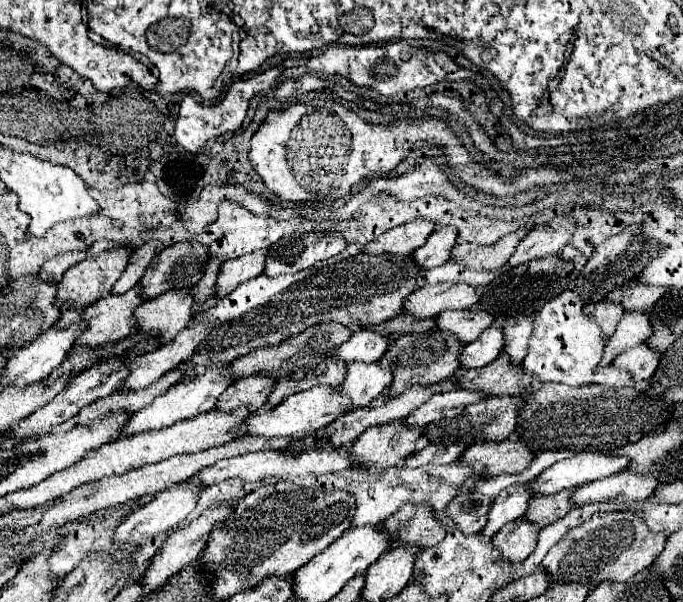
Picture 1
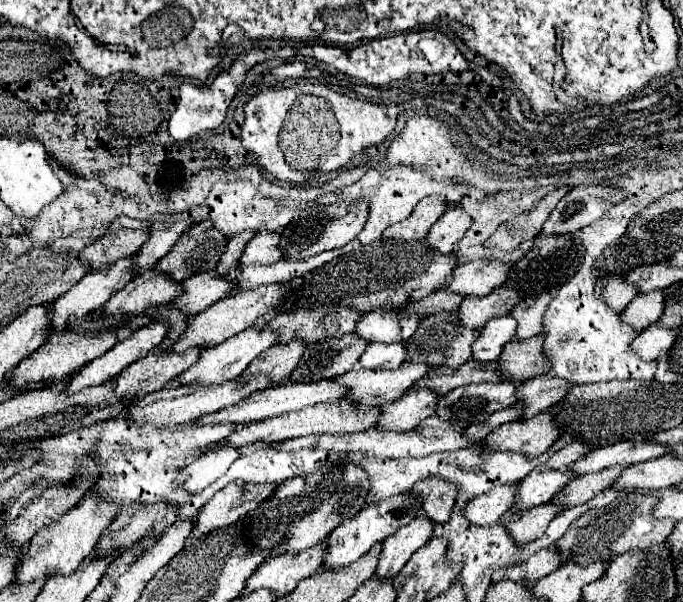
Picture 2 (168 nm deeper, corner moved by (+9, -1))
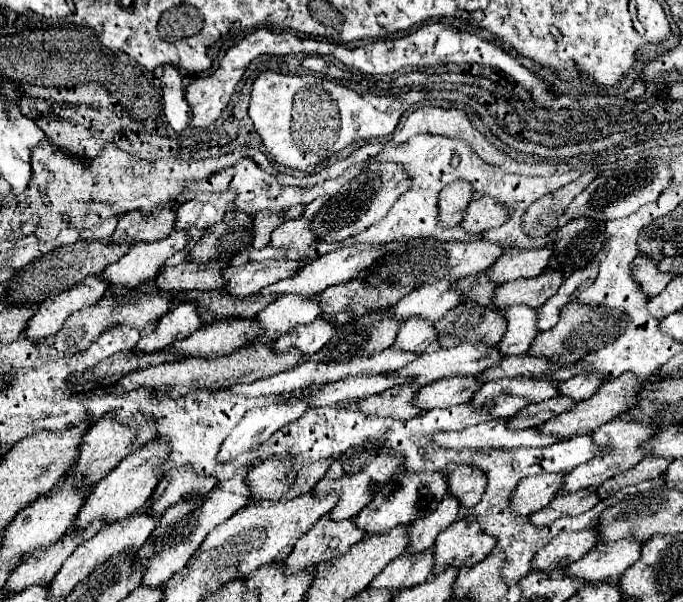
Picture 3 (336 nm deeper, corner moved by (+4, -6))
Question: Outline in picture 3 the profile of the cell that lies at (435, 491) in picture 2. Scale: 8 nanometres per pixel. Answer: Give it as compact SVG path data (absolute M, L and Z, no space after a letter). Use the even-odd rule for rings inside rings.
M449 463L449 471L445 471L445 481L447 493L453 495L461 507L477 505L487 485L487 479L485 475L481 475L481 471L457 463Z

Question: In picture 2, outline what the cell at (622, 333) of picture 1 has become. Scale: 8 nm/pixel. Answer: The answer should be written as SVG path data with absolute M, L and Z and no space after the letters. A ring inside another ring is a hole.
M652 290L648 294L638 294L622 312L624 322L634 326L638 332L658 322L664 312L664 290Z

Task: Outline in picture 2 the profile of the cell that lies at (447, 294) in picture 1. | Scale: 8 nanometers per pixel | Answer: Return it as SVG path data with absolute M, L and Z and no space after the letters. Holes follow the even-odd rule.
M474 260L462 264L454 270L448 286L450 292L458 292L464 296L484 296L490 294L494 288L502 286L508 278L512 262L498 262L498 260Z

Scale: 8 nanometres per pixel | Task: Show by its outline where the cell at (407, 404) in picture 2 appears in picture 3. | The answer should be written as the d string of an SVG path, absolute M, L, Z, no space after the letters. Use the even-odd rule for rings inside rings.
M447 377L435 383L429 383L427 387L421 387L417 391L417 399L413 405L421 407L423 411L431 409L445 409L451 405L461 405L471 401L473 393L481 387L481 383L475 377Z

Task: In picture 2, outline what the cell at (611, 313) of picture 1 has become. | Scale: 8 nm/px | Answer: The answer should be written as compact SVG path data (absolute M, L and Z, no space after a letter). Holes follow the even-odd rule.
M606 276L598 282L598 288L596 288L598 294L602 294L604 302L612 308L612 310L624 310L630 300L638 294L638 288L634 284L628 284L622 276Z

